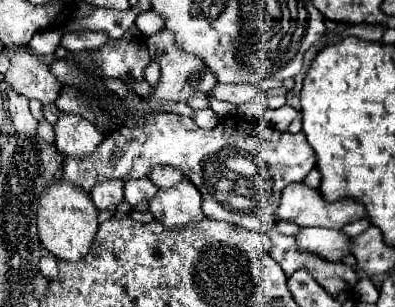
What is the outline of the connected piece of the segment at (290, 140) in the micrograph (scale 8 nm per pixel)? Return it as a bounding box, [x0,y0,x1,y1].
[61,114,315,232]

